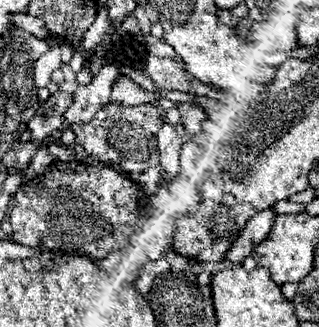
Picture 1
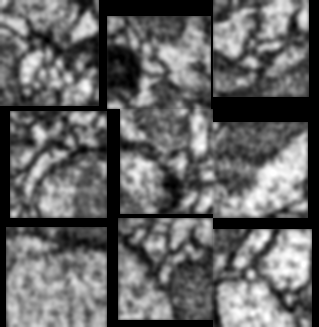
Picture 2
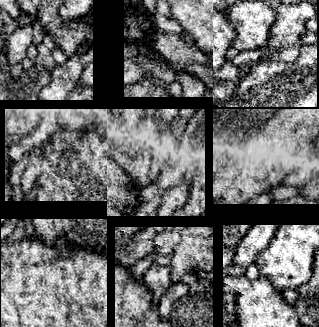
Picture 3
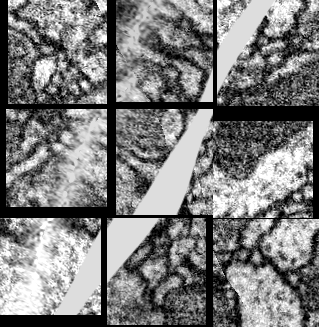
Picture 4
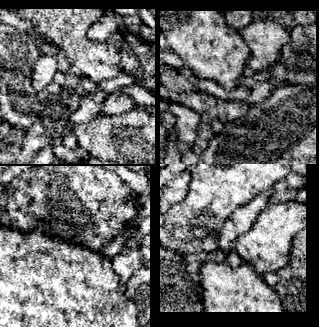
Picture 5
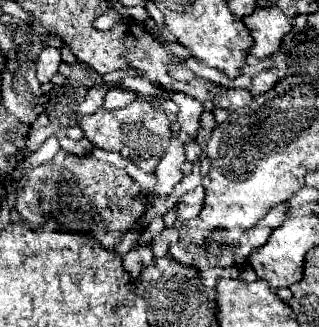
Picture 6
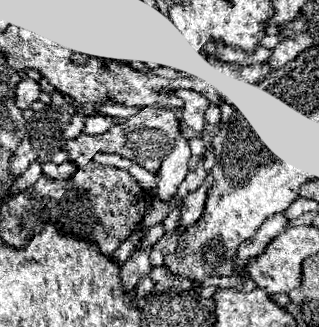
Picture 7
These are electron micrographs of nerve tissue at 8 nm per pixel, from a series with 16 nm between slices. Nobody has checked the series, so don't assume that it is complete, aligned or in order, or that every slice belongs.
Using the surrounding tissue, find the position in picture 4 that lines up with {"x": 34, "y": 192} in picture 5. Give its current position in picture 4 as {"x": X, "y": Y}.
{"x": 37, "y": 194}

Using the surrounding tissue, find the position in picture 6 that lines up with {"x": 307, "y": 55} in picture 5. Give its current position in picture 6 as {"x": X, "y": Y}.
{"x": 311, "y": 44}

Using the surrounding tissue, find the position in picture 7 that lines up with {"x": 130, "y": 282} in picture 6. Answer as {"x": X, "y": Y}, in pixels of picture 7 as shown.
{"x": 125, "y": 295}

